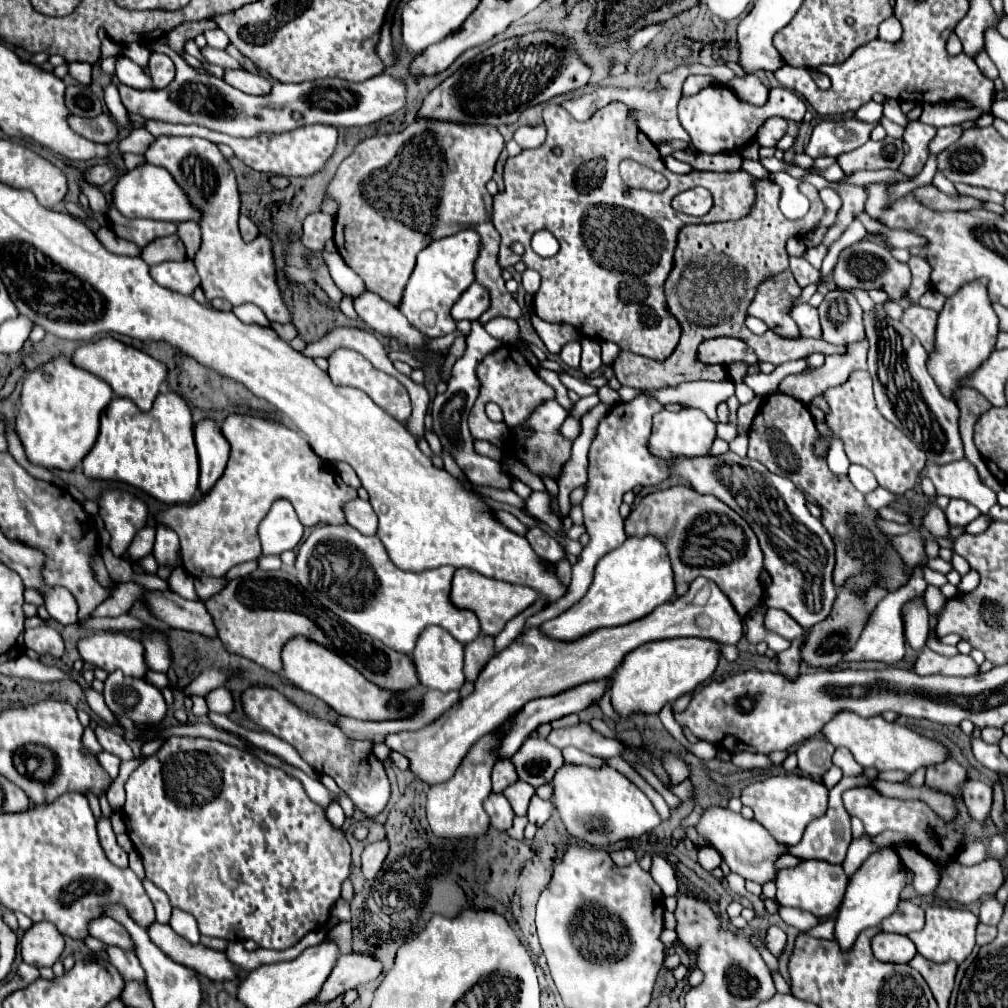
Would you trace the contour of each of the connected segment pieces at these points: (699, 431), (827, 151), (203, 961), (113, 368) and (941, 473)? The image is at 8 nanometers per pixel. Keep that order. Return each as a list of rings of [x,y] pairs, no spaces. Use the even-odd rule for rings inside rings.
[[[683,408],[679,412],[661,410],[653,416],[653,432],[649,436],[649,450],[659,456],[659,466],[665,468],[671,458],[705,456],[715,440],[715,424],[697,408]]]
[[[855,118],[853,120],[823,120],[813,128],[805,154],[809,154],[811,158],[819,158],[819,156],[837,158],[843,152],[851,152],[863,146],[877,124],[879,122],[865,124]]]
[[[153,922],[147,928],[147,934],[151,942],[159,946],[169,958],[199,972],[201,976],[207,976],[209,980],[227,982],[243,976],[243,970],[229,962],[225,952],[217,952],[203,944],[191,944],[185,938],[181,938],[169,924]]]
[[[105,336],[97,342],[79,346],[73,354],[73,362],[93,374],[99,374],[99,378],[103,378],[117,396],[131,398],[139,410],[143,410],[143,408],[149,410],[153,406],[153,400],[159,394],[159,386],[167,380],[167,372],[169,372],[167,364],[163,364],[163,362],[151,358],[149,354],[145,354],[133,346],[127,346],[111,336]]]
[[[965,458],[943,466],[925,464],[925,468],[917,476],[916,486],[920,486],[923,478],[929,478],[935,484],[937,494],[969,500],[983,514],[987,514],[989,508],[997,504],[997,494],[981,484],[979,474],[975,472],[975,468],[971,468],[971,464],[967,464]]]

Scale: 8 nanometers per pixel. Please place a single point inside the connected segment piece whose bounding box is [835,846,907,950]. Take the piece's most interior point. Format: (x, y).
(873, 893)

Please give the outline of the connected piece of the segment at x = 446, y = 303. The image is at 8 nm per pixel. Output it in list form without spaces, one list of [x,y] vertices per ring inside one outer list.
[[[461,230],[453,236],[431,242],[425,250],[419,252],[417,266],[399,302],[399,310],[405,314],[413,328],[431,338],[439,338],[455,330],[451,306],[475,280],[475,260],[479,258],[479,250],[481,236],[475,230]]]

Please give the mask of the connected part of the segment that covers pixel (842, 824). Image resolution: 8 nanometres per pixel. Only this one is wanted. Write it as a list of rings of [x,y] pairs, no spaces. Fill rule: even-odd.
[[[845,776],[837,786],[833,786],[829,790],[829,808],[825,812],[825,816],[813,820],[805,834],[803,834],[803,840],[797,844],[797,846],[789,846],[789,852],[795,854],[795,856],[801,856],[803,860],[805,858],[817,858],[817,860],[827,860],[831,864],[841,864],[845,860],[845,854],[847,854],[847,848],[851,844],[851,816],[847,814],[845,806],[843,806],[843,800],[841,800],[841,794],[853,786],[865,786],[870,785],[876,778],[866,778],[865,776]]]

